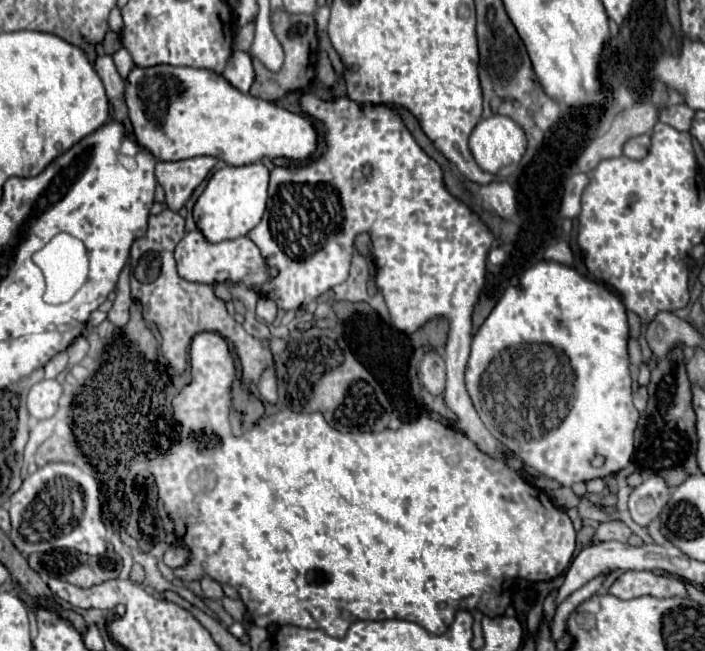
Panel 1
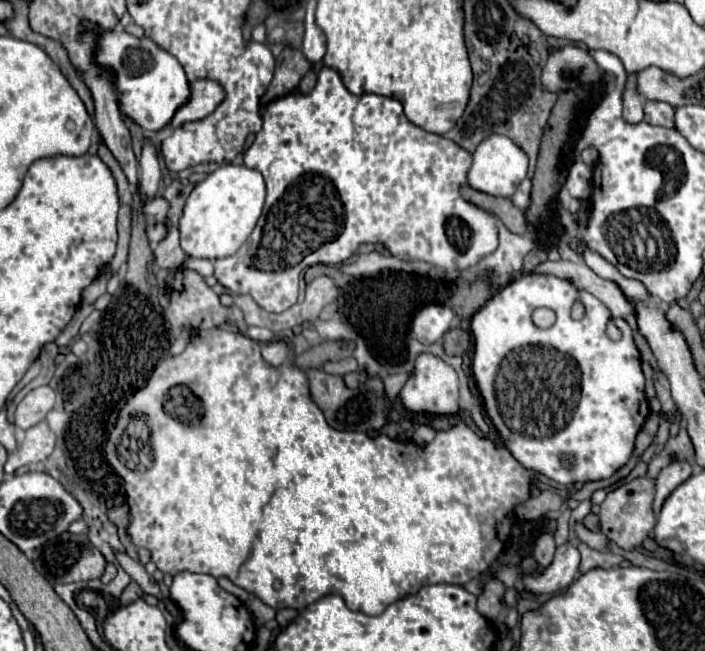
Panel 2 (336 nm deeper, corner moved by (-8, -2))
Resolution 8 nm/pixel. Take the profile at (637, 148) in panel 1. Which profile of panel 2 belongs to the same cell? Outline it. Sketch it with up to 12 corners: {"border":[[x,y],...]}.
{"border":[[636,75],[624,89],[624,119],[644,121],[644,103],[636,95]]}

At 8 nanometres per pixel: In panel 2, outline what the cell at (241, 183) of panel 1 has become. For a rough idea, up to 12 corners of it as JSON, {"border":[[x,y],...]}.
{"border":[[222,165],[180,219],[190,257],[234,255],[262,215],[264,177]]}

